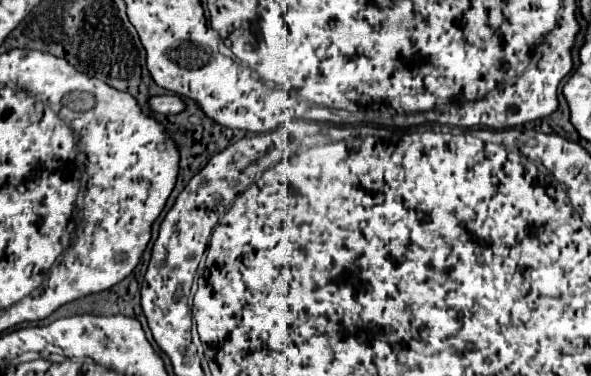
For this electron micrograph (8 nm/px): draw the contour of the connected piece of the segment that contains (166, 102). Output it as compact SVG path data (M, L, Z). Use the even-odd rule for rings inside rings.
M152 96L148 104L156 114L178 114L184 108L184 102L178 96Z

